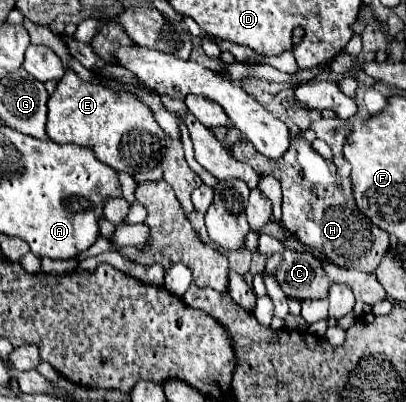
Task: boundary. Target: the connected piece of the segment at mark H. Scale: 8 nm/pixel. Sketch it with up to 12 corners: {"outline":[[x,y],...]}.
{"outline":[[303,137],[237,161],[283,187],[283,225],[339,267],[375,273],[389,235]]}

